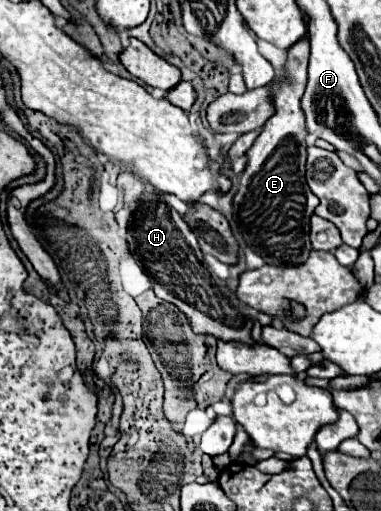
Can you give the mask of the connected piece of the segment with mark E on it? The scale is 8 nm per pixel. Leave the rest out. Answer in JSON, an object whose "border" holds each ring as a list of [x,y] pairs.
{"border":[[[304,35],[296,45],[292,45],[286,51],[286,65],[284,65],[284,77],[274,79],[270,89],[270,99],[274,105],[274,115],[264,123],[258,139],[254,145],[246,151],[246,169],[240,177],[240,189],[234,195],[234,219],[240,227],[240,233],[246,241],[246,245],[256,251],[268,265],[302,265],[302,261],[310,255],[310,215],[314,213],[314,207],[318,205],[318,197],[310,191],[304,175],[306,167],[306,123],[304,113],[300,107],[300,97],[306,87],[306,63],[308,63],[308,35]]]}

